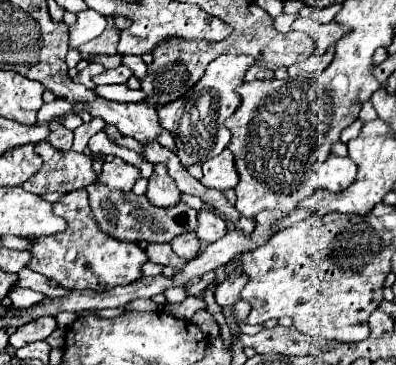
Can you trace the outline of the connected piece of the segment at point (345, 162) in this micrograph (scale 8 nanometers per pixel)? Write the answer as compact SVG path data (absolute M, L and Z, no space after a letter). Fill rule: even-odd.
M331 155L325 163L317 165L317 173L327 191L345 191L357 177L357 165L349 157Z

